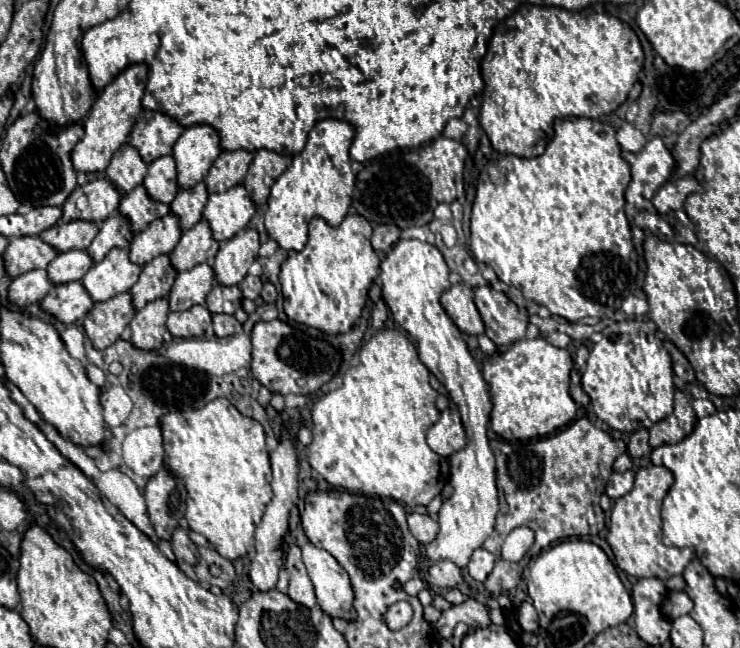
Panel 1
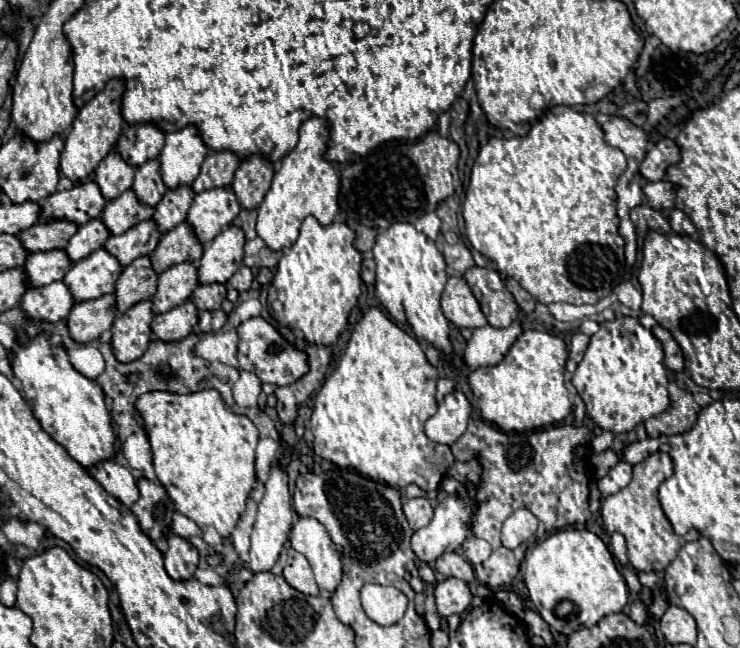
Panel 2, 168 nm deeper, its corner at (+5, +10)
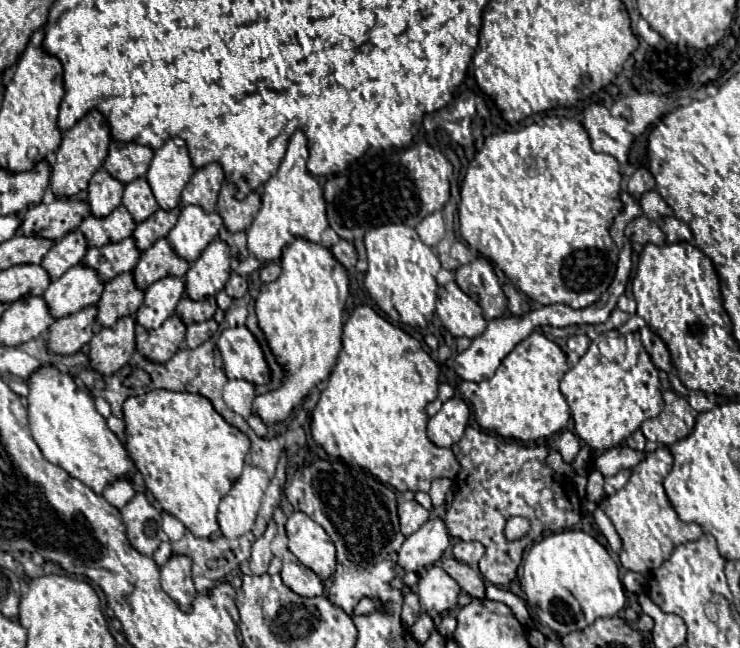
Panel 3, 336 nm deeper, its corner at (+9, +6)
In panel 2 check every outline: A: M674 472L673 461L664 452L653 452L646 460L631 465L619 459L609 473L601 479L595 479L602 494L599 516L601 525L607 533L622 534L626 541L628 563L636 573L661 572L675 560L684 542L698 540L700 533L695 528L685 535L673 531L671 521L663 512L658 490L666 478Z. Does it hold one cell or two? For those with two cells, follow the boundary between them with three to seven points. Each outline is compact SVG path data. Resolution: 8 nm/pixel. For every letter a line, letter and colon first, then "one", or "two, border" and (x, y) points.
A: two, border (633, 465), (631, 478), (628, 483), (615, 493), (603, 498)

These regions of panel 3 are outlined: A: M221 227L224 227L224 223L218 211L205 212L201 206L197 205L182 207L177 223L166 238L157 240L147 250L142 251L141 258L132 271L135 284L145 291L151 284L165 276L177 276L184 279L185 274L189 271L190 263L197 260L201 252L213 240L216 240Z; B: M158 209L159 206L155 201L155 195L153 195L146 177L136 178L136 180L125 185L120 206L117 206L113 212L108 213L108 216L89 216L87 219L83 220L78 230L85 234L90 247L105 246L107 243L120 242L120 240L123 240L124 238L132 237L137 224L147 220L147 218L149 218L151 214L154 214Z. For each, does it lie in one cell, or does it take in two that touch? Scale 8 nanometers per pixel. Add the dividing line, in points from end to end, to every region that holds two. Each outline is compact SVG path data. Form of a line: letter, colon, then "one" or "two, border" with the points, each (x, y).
A: two, border (166, 237), (172, 248), (189, 263)
B: two, border (122, 203), (129, 213), (138, 222)

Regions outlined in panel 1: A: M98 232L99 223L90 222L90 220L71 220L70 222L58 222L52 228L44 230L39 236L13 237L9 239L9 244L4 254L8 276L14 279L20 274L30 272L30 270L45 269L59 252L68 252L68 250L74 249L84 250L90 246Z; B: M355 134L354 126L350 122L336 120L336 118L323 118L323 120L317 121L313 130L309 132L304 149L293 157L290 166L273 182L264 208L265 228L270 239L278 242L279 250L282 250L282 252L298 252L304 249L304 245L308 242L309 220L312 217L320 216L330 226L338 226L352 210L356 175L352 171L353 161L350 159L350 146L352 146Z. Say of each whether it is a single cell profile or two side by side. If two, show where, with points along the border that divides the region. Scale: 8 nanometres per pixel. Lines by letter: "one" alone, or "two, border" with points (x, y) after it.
A: two, border (39, 237), (49, 243), (59, 251)
B: one

